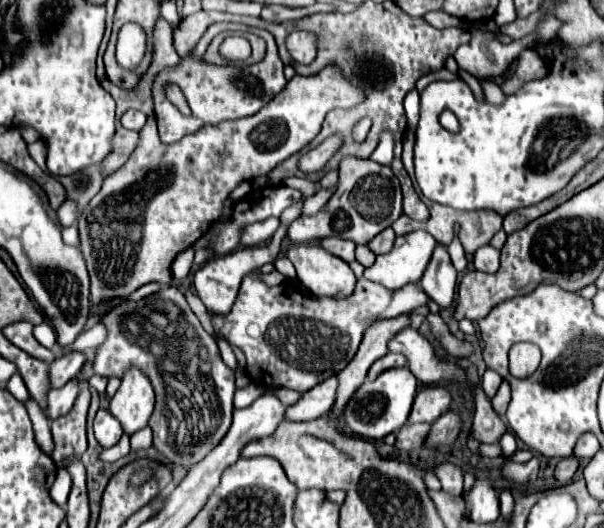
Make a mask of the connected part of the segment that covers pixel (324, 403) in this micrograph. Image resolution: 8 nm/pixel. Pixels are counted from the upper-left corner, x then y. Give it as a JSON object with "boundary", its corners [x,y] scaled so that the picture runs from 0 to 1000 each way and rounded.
{"boundary":[[[558,712],[541,716],[541,723],[528,723],[522,735],[505,742],[492,765],[475,773],[472,795],[512,799],[512,795],[522,795],[522,792],[541,784],[545,777],[551,777],[558,731],[561,731]]]}

